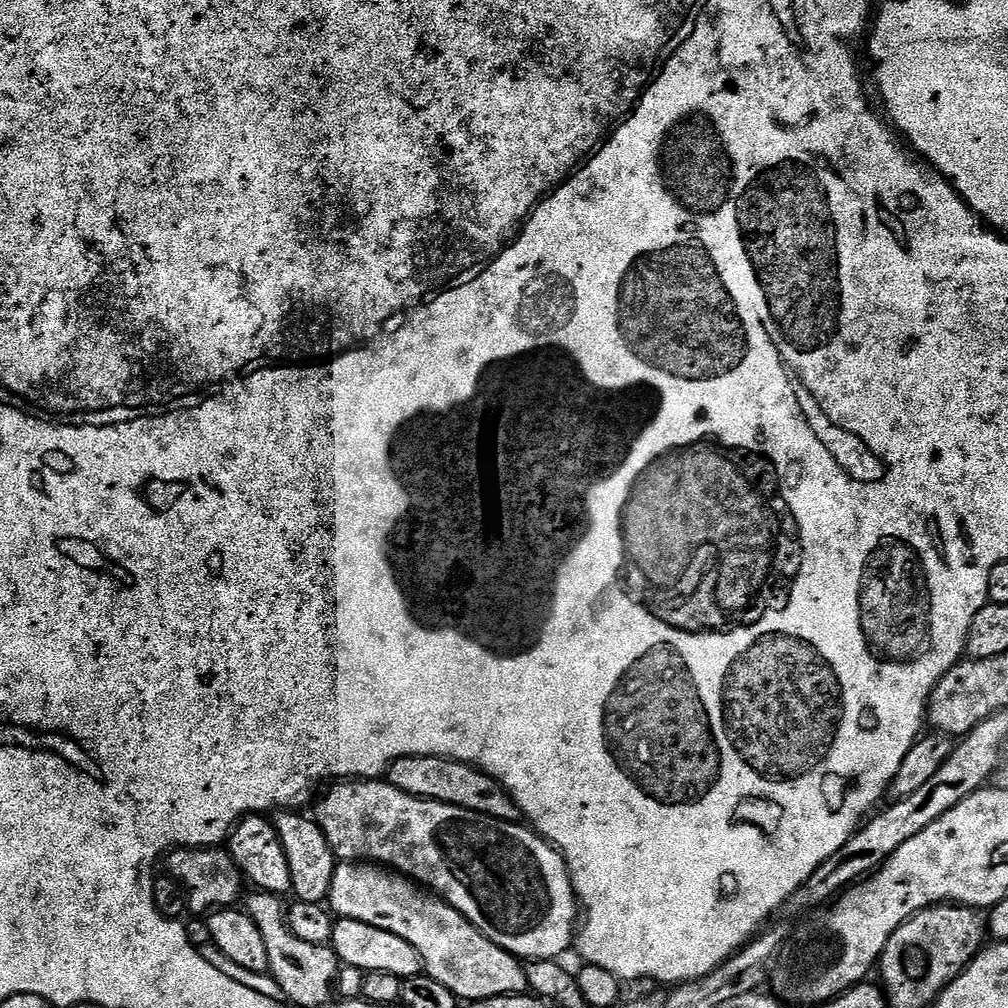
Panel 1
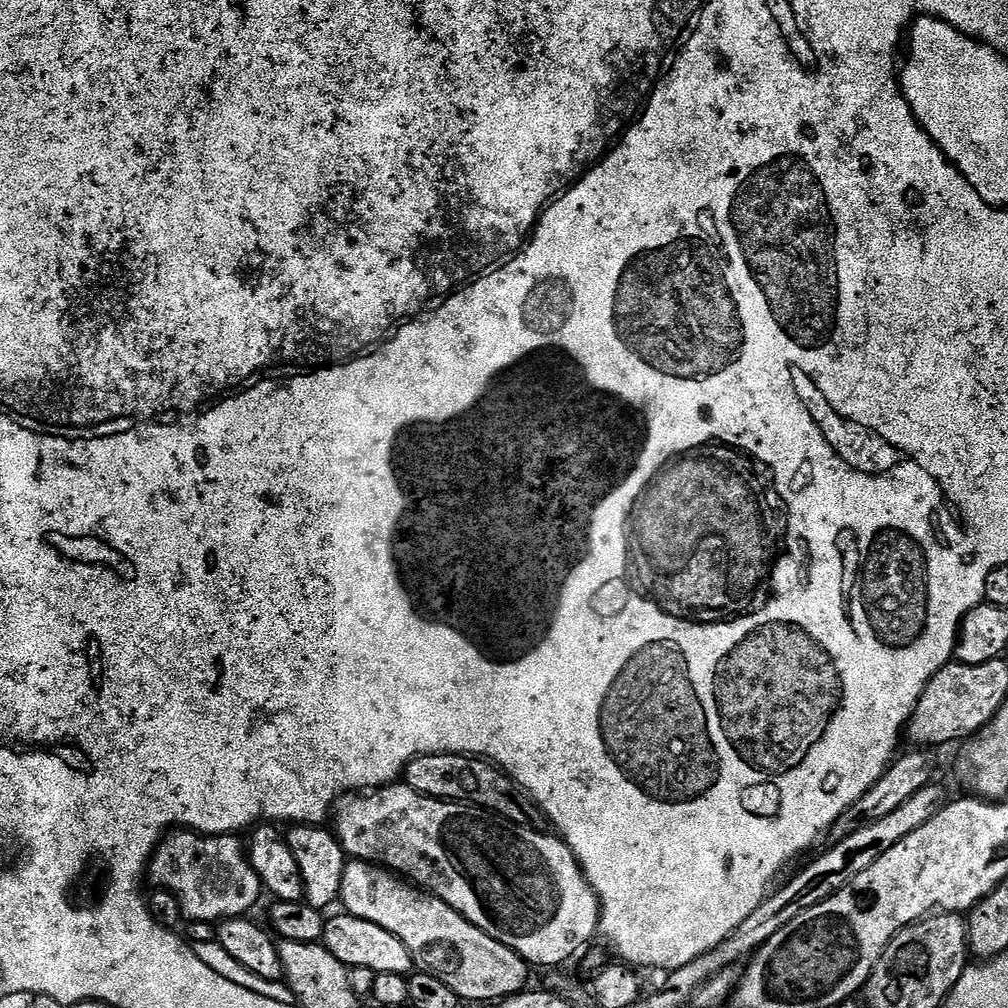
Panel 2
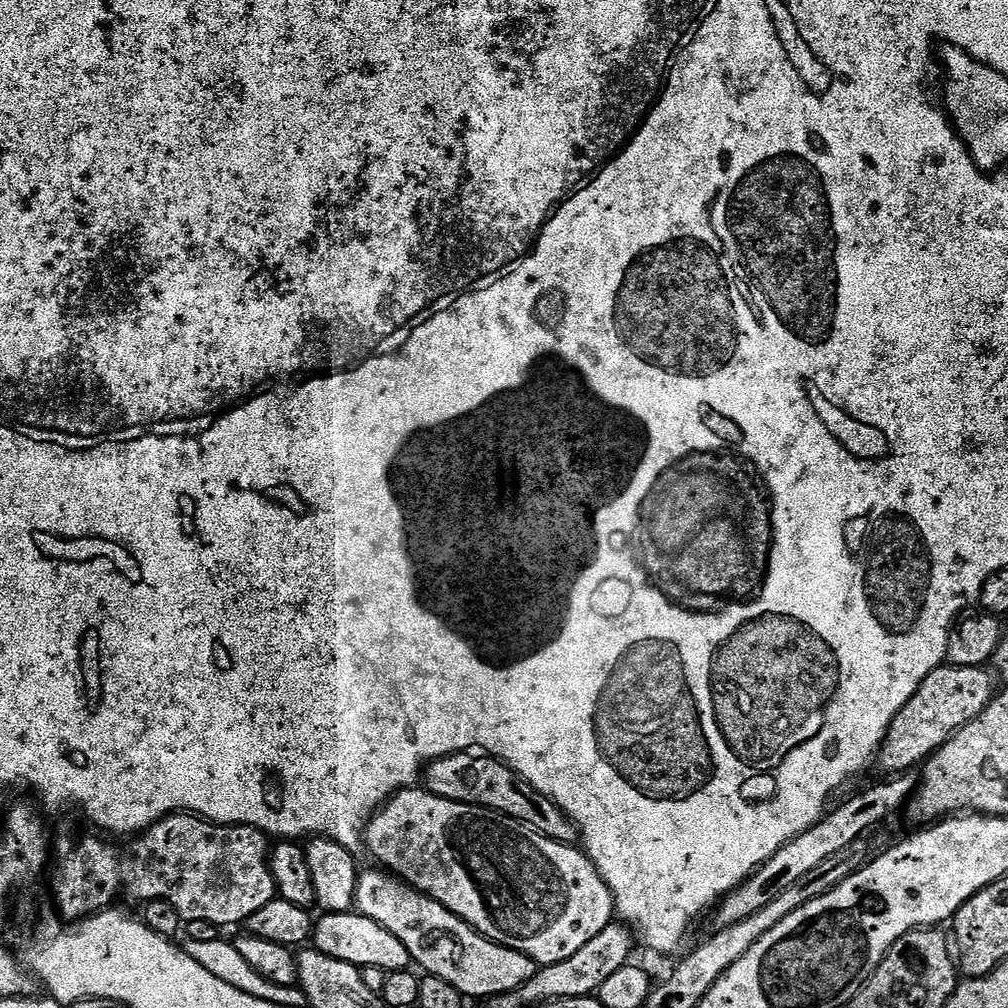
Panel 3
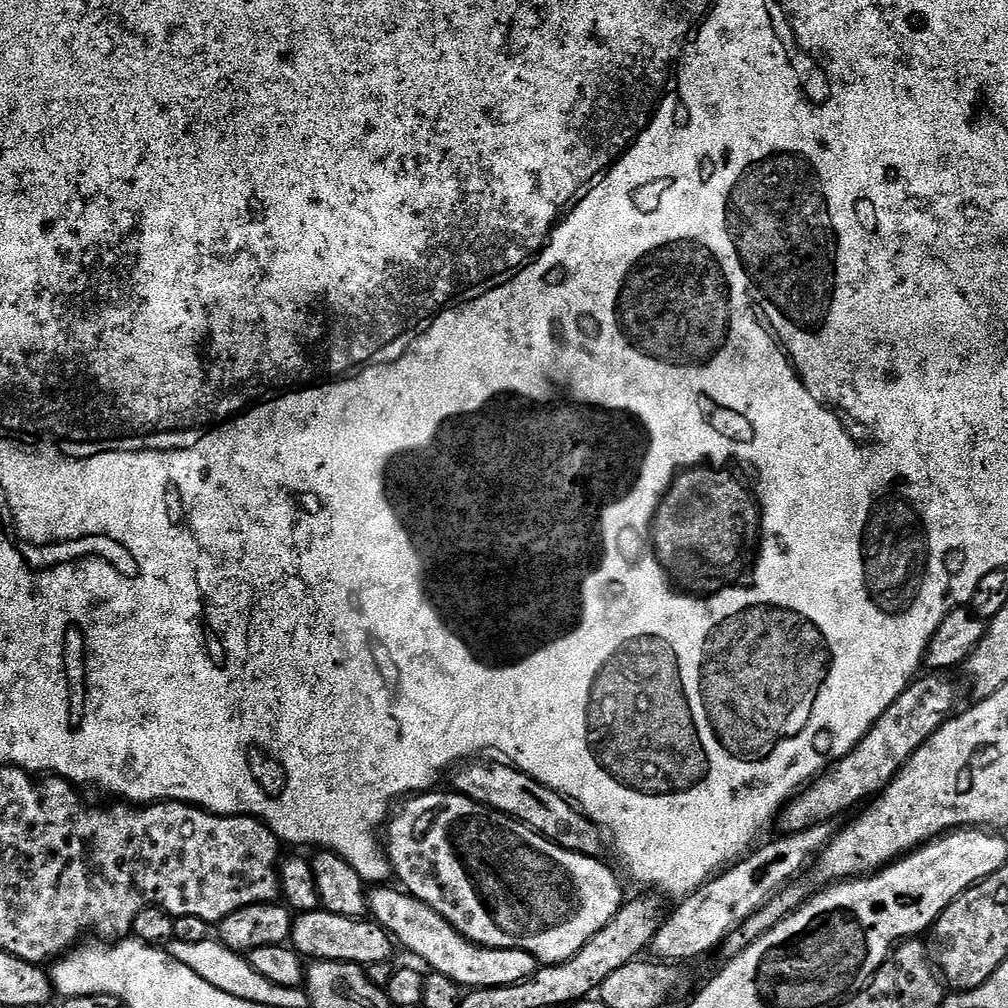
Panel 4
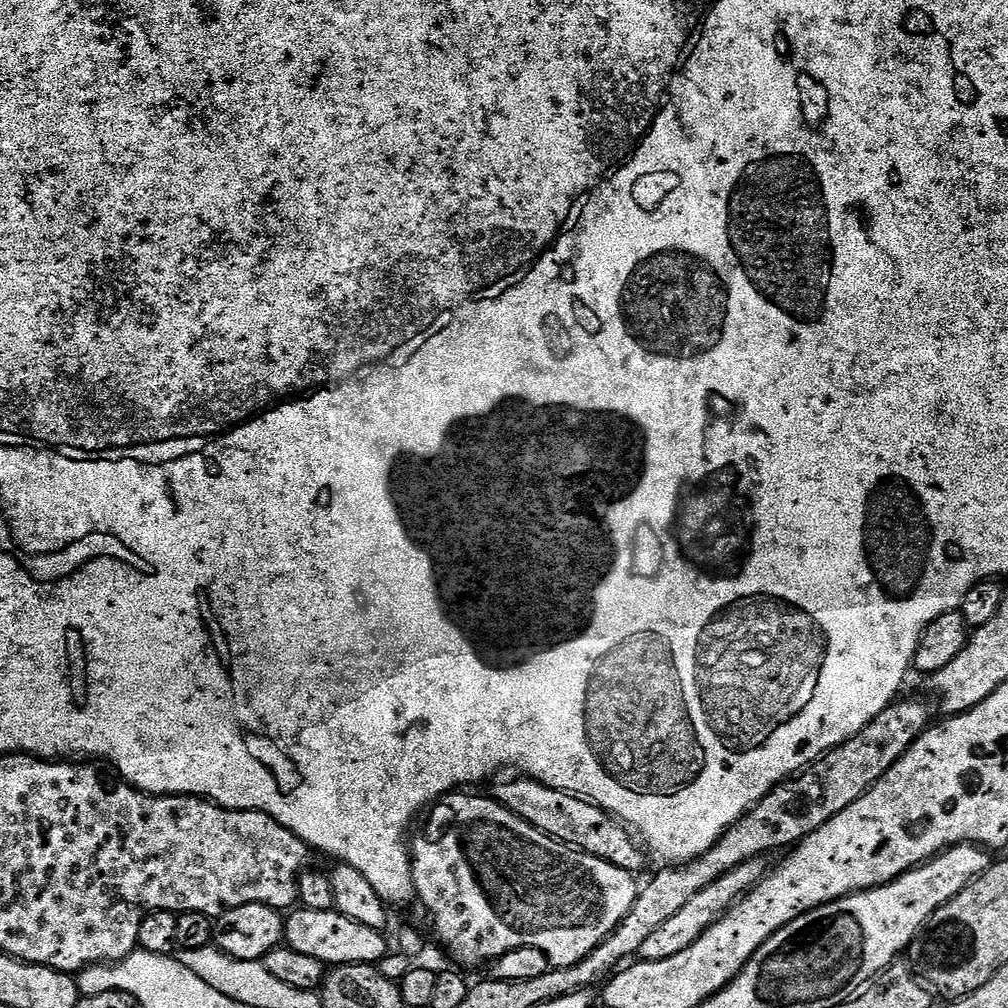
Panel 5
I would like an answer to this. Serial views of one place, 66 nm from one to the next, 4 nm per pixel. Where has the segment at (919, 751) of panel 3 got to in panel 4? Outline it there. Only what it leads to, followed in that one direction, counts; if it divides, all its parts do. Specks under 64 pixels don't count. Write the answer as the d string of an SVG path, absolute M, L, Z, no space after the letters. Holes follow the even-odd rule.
M944 674L921 675L908 685L903 695L878 718L878 722L854 746L850 754L835 761L784 805L779 817L785 833L801 832L815 824L835 821L835 816L851 810L855 804L871 801L900 773L902 766L957 711L956 688Z

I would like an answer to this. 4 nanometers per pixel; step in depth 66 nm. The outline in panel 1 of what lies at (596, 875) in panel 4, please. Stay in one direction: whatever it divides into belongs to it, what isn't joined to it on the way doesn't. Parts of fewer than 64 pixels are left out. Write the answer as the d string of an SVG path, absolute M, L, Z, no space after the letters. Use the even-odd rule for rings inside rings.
M348 778L343 782L336 782L324 796L324 801L320 805L315 805L314 819L320 825L320 829L326 834L326 840L334 850L337 861L340 862L371 862L381 866L387 866L400 873L401 876L408 877L409 880L431 890L440 899L445 900L452 908L457 908L460 913L475 926L486 938L493 940L502 950L519 958L521 961L555 961L560 958L564 951L573 947L578 935L578 901L576 891L572 885L572 875L568 873L568 863L564 860L564 855L554 845L549 844L539 832L520 822L511 820L499 820L490 818L486 814L478 814L474 810L466 810L458 806L443 804L437 800L423 800L417 796L406 794L398 790L392 784L380 778Z

